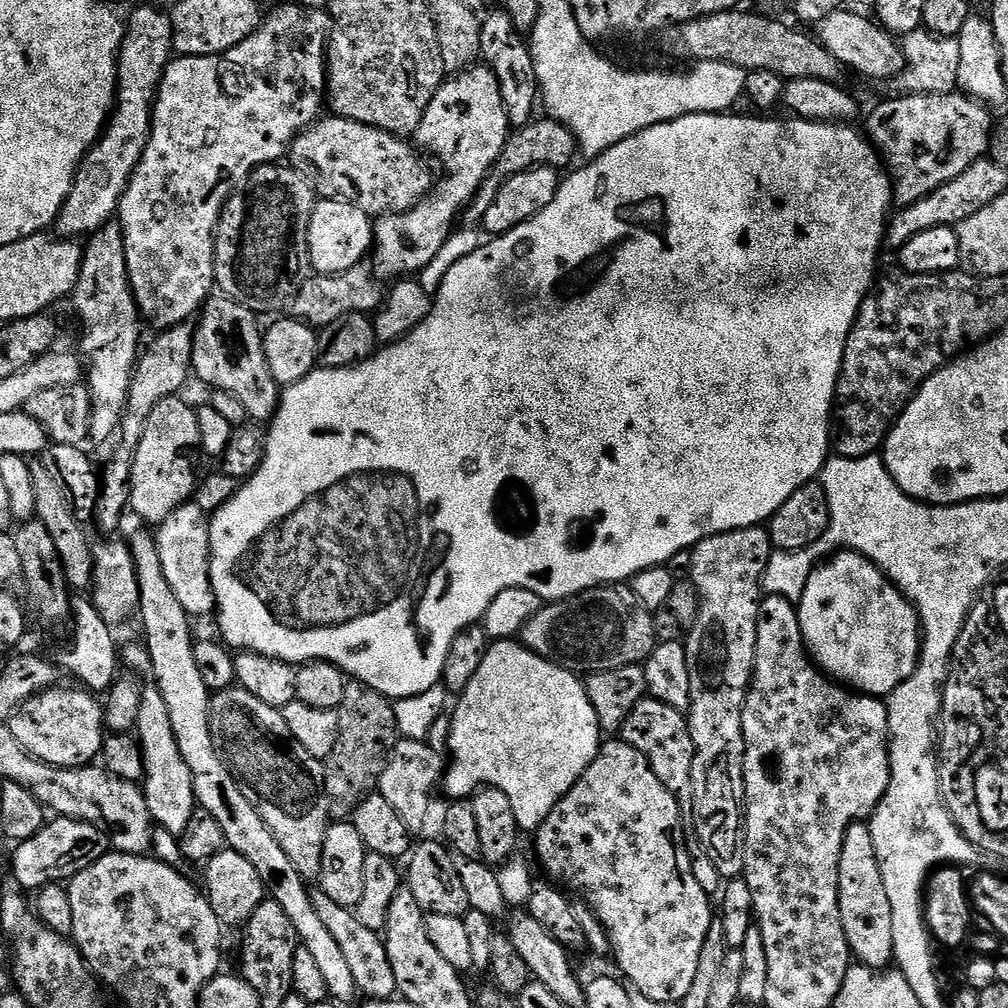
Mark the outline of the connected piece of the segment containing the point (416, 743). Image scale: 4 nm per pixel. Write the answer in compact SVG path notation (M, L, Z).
M397 739L394 750L386 762L386 770L382 770L378 794L398 810L398 818L406 822L413 834L428 824L428 815L432 812L432 795L438 792L438 785L446 771L446 760L441 752L428 745L427 740Z

